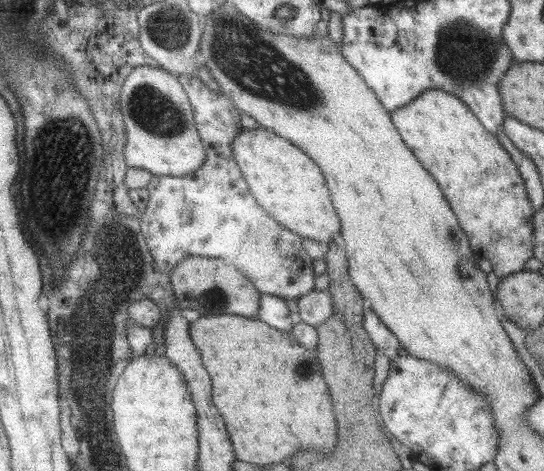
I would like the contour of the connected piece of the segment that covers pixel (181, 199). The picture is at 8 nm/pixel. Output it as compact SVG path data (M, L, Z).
M191 74L178 75L185 87L196 117L196 125L201 134L207 152L205 163L193 173L184 176L154 176L147 189L149 202L142 216L142 230L153 257L164 272L171 272L179 262L191 256L221 258L243 270L247 277L254 281L262 294L299 299L306 293L315 290L315 271L312 258L304 246L304 237L285 229L271 217L268 211L257 203L250 185L243 177L238 160L234 157L233 144L245 129L241 125L242 112L238 106L221 92L209 89L209 86L197 76Z

